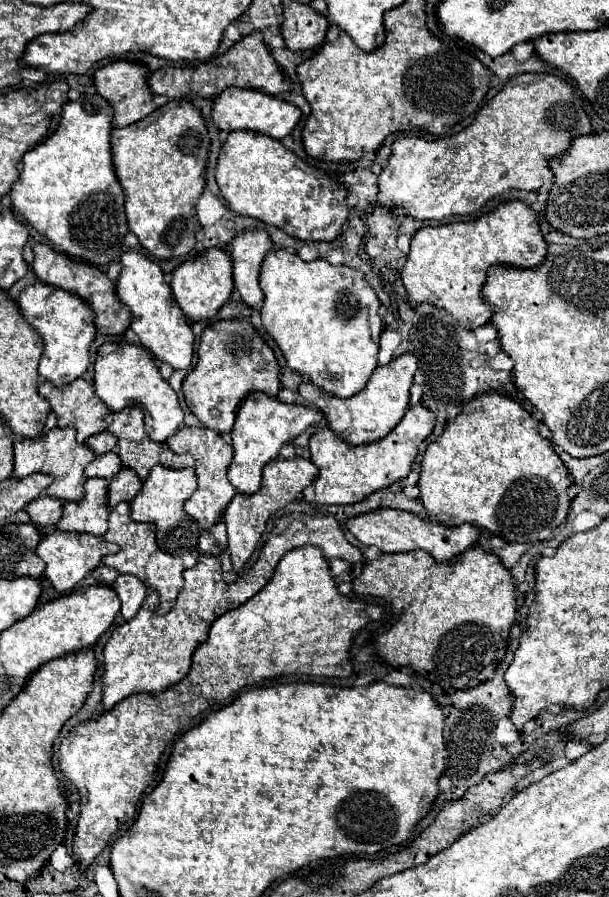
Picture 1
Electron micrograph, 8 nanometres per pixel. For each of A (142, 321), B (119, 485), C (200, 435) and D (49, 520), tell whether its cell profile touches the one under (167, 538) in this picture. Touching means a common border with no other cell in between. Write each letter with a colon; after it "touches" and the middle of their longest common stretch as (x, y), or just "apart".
A: apart
B: touches (138, 492)
C: touches (188, 498)
D: apart

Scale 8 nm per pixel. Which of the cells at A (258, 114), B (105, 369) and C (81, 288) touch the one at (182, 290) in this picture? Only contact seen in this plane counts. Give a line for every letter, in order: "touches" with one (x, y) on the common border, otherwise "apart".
A: apart
B: apart
C: apart

